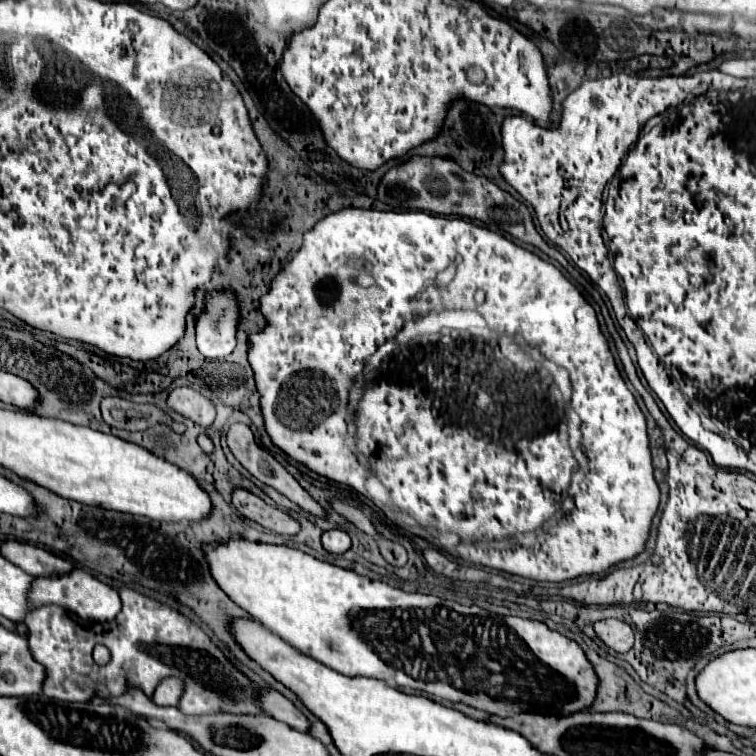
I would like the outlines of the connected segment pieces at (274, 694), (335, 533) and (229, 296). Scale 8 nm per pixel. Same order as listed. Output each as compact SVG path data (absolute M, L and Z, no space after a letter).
M263 689L261 691L261 707L271 713L277 721L287 723L289 727L301 731L301 733L309 733L311 723L309 719L295 707L293 701L289 701L285 695L281 695L279 691L273 689Z
M331 529L323 533L323 547L329 553L345 553L351 547L351 537L343 529Z
M209 287L205 291L205 307L195 319L197 349L209 359L231 355L237 347L237 327L241 309L235 289Z

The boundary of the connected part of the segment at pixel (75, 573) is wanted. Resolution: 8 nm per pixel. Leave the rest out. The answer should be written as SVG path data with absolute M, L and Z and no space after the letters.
M73 569L71 573L61 575L61 577L39 577L39 579L35 579L33 581L33 593L29 597L31 597L31 603L35 607L53 603L53 605L59 605L63 609L69 609L71 613L75 613L77 617L81 617L85 621L99 621L99 623L113 621L115 615L121 611L119 593L113 587L105 585L103 581L95 579L91 573L81 571L81 569Z

